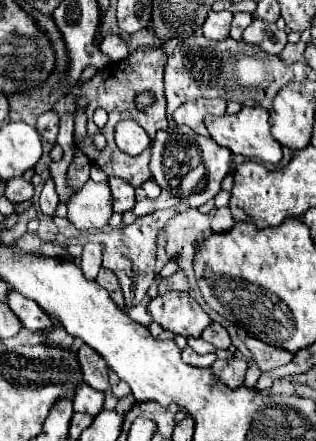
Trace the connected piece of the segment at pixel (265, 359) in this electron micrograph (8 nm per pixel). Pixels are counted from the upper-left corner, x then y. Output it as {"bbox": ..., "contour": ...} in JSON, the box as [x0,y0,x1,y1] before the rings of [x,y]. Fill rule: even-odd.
{"bbox":[244,338,292,372],"contour":[[[246,338],[244,344],[248,346],[248,350],[252,352],[252,358],[254,362],[258,364],[258,368],[262,372],[268,372],[268,370],[274,370],[274,368],[280,368],[284,364],[288,364],[292,360],[292,352],[288,350],[280,350],[276,346],[270,346],[270,344],[264,344],[256,338]]]}

